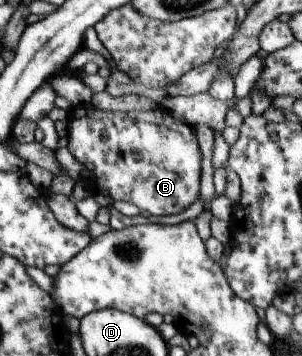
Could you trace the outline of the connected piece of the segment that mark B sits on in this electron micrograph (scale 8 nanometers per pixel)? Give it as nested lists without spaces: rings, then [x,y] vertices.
[[[81,107],[70,114],[66,137],[70,155],[91,173],[93,186],[103,187],[113,201],[128,201],[158,217],[180,213],[199,199],[196,137],[160,107],[126,113]]]

